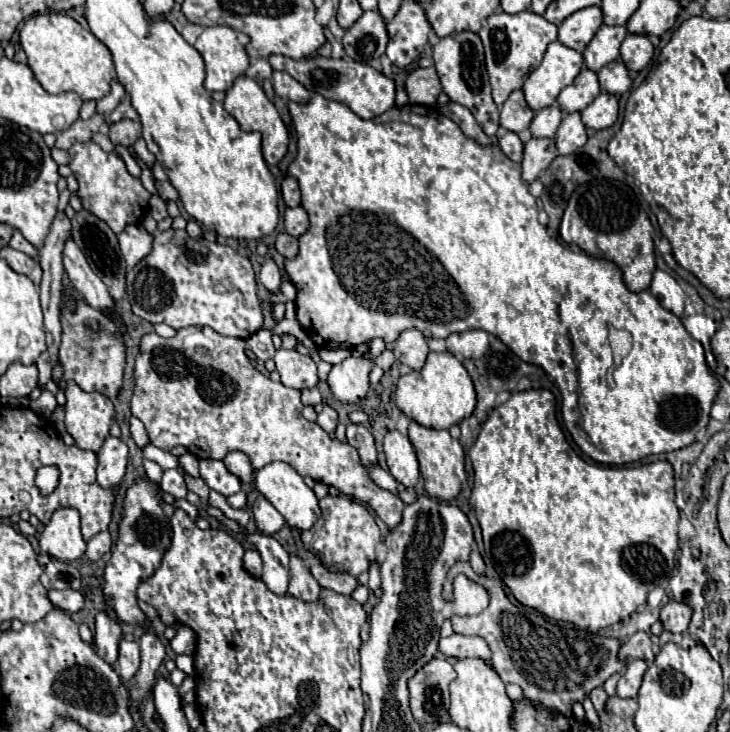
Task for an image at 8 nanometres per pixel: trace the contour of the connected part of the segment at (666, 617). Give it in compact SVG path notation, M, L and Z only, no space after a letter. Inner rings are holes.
M670 601L660 609L660 623L662 623L664 631L682 633L682 631L686 631L686 627L690 623L690 613L692 611L686 603Z

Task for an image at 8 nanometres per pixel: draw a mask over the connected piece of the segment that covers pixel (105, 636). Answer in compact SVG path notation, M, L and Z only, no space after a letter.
M106 611L98 613L96 617L96 631L94 631L94 645L96 653L114 667L118 659L118 643L122 639L122 631L118 621L114 621Z

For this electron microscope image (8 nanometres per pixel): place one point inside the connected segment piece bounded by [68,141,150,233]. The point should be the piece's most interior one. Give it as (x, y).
(108, 191)

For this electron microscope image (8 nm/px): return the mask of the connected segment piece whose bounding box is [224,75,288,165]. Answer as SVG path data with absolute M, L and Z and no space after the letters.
M238 75L234 79L234 85L226 91L224 109L240 123L240 127L244 131L258 131L262 135L262 155L264 155L264 161L268 165L278 165L278 161L284 157L284 153L288 149L288 131L286 131L284 123L282 123L276 107L264 95L262 87L254 79L250 79L246 75Z

